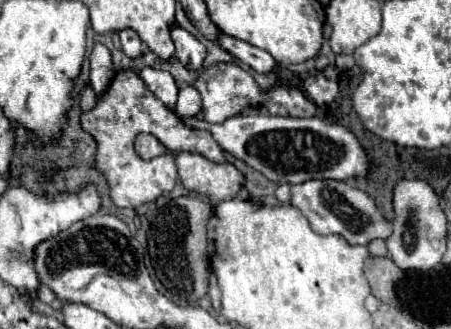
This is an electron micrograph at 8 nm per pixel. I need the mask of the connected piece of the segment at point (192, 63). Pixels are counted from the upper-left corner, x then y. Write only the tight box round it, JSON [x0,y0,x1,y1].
[172,27,206,71]

